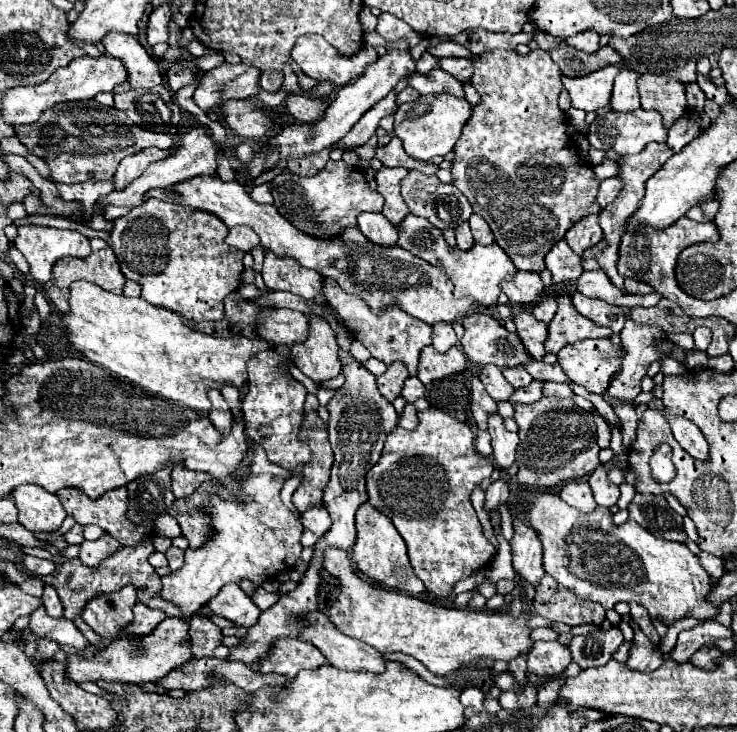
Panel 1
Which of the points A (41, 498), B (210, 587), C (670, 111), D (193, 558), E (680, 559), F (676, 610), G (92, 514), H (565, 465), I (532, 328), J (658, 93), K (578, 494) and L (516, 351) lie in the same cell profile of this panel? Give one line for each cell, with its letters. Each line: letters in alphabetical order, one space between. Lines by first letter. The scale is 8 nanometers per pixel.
A
B D
C J
E F
G
H
I
K
L

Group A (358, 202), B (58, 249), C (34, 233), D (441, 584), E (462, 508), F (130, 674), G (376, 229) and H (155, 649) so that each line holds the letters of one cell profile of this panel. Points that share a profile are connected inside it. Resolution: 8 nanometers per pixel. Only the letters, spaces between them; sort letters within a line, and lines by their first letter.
A
B C
D E
F H
G

